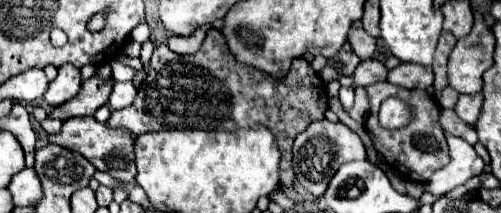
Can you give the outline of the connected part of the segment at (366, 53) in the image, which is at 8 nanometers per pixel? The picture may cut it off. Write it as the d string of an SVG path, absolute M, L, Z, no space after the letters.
M356 21L348 33L348 43L352 45L354 53L360 57L360 59L370 59L374 55L374 49L376 49L376 39L372 35L368 35L364 29L362 29L362 23Z

